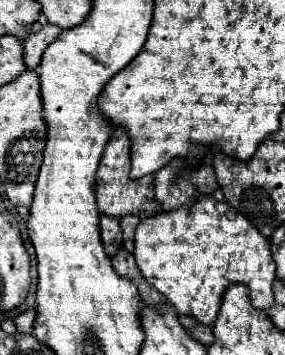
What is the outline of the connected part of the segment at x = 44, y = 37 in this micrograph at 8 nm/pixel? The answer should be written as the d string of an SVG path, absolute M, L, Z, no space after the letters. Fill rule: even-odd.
M47 24L45 28L41 28L37 34L27 36L25 44L23 44L23 54L25 54L25 66L29 66L31 70L35 70L41 62L41 56L45 52L45 48L61 34L59 26Z

